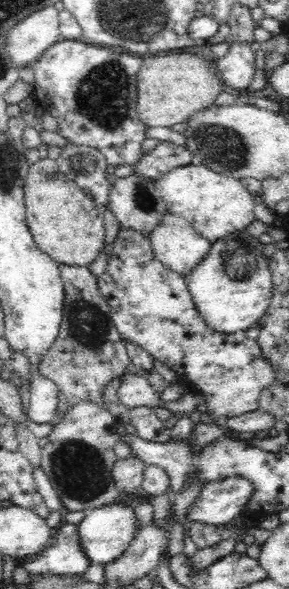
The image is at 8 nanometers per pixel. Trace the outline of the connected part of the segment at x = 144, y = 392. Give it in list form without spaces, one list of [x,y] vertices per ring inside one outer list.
[[[133,369],[123,376],[122,382],[118,387],[118,396],[120,402],[129,409],[133,409],[142,405],[152,404],[158,406],[160,404],[160,394],[154,391],[152,384],[136,374]]]

